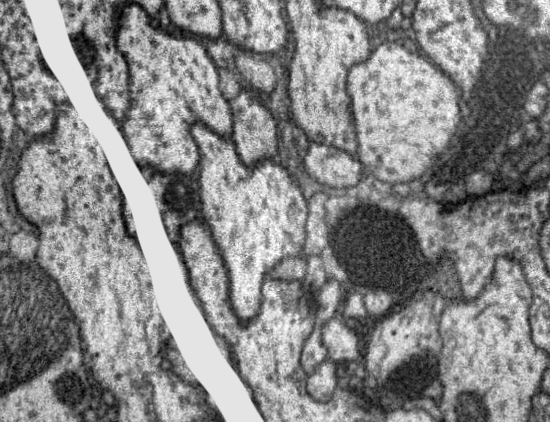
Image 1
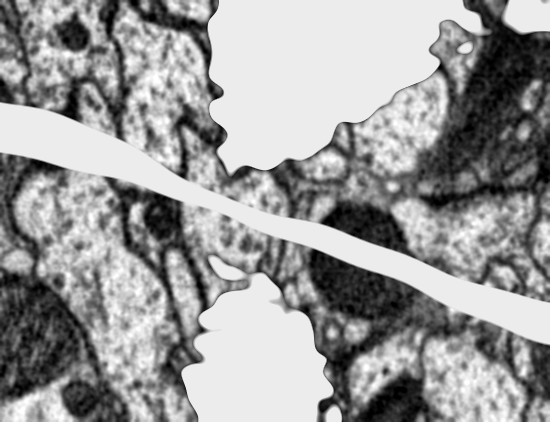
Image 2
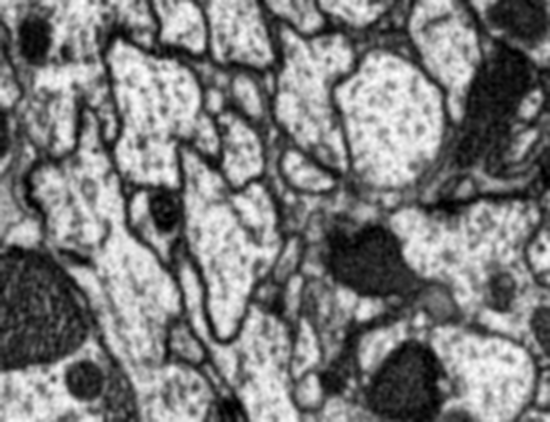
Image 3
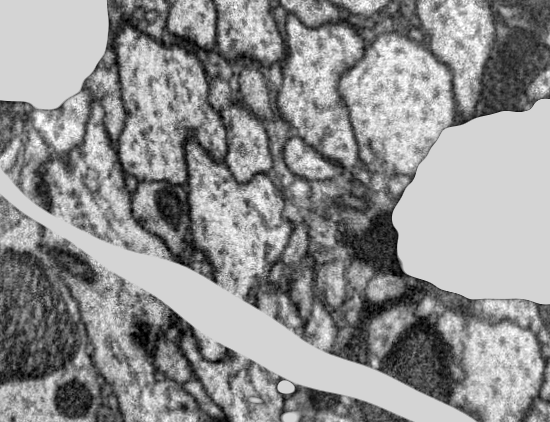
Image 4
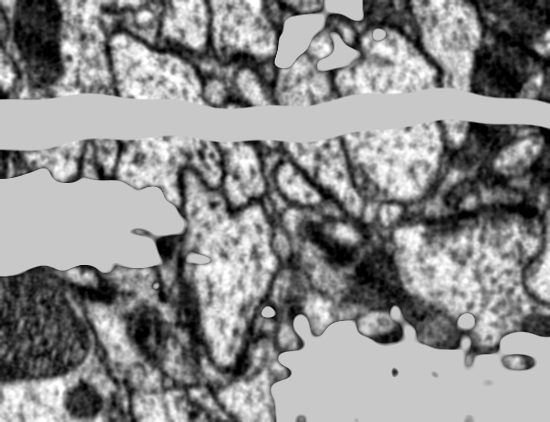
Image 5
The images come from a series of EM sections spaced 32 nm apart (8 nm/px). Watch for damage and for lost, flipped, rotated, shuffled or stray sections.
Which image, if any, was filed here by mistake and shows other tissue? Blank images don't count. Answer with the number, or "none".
none

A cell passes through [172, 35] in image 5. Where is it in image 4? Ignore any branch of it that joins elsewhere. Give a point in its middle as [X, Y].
[193, 16]

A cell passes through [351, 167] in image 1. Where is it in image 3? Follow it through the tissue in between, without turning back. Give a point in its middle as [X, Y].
[298, 170]

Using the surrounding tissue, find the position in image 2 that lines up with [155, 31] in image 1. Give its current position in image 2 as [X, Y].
[147, 15]

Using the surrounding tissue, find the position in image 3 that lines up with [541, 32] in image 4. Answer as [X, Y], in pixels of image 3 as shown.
[528, 55]

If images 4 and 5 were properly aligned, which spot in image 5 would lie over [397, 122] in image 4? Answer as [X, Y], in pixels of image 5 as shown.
[389, 148]

